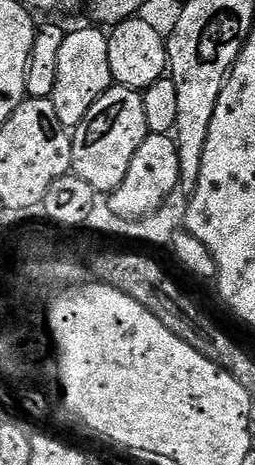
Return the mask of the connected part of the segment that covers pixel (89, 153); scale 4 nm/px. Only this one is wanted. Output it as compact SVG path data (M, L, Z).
M117 84L110 87L92 108L88 108L88 116L78 126L73 127L72 137L72 172L80 180L92 184L95 195L109 196L116 188L120 188L120 183L124 180L124 175L128 173L128 164L132 164L132 156L136 156L136 148L144 144L146 135L150 133L148 119L144 117L144 100L137 90L130 90L126 86Z

